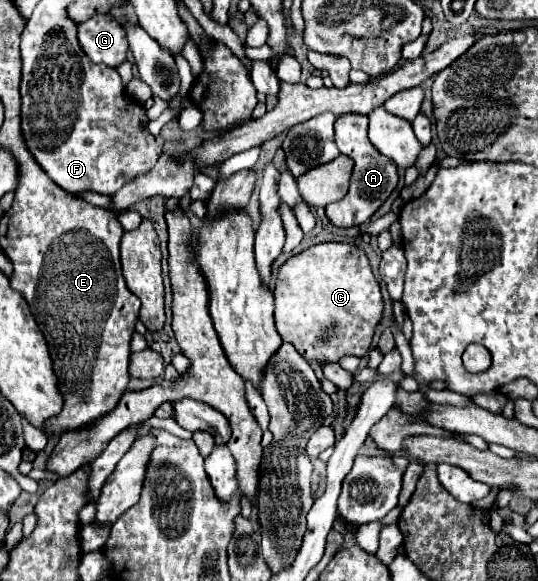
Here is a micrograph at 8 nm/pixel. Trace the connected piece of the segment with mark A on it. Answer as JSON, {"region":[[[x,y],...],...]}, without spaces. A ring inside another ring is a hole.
{"region":[[[349,113],[349,115],[337,117],[335,141],[337,141],[339,151],[355,161],[355,167],[353,167],[353,177],[351,177],[351,187],[349,187],[347,197],[343,197],[341,201],[329,203],[325,211],[331,225],[335,227],[359,227],[371,219],[371,215],[383,205],[383,201],[397,187],[397,179],[399,179],[397,167],[395,163],[391,163],[391,159],[387,159],[385,155],[379,155],[379,151],[371,147],[371,141],[367,139],[367,117],[363,115]]]}

